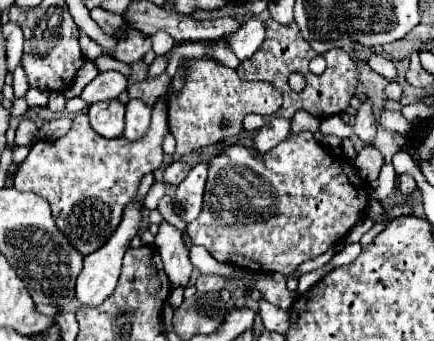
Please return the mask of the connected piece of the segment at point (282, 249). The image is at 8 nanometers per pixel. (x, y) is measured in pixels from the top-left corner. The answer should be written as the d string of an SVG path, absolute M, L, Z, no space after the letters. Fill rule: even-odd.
M310 131L290 135L290 139L284 139L268 153L258 153L254 147L230 145L208 163L204 207L198 219L188 223L188 237L194 245L206 247L220 263L230 263L254 273L282 273L288 277L300 263L336 247L344 235L364 219L368 199L370 187L356 173L352 163L336 159Z

